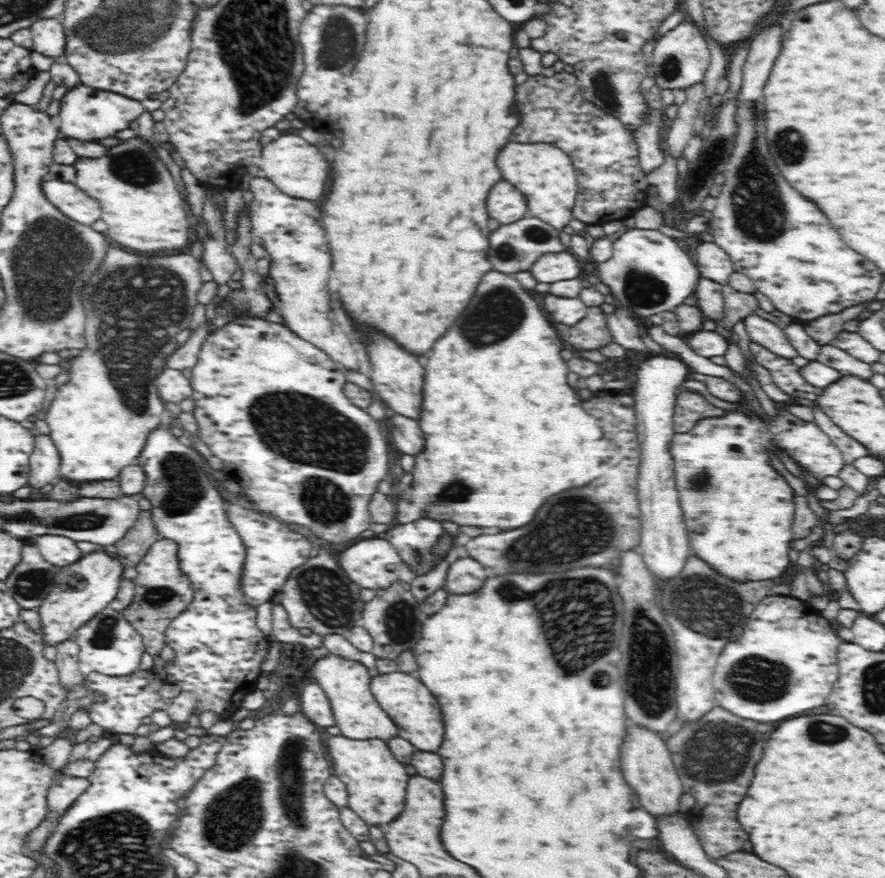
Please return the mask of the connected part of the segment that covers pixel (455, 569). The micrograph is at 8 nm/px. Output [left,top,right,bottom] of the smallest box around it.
[443,558,489,594]

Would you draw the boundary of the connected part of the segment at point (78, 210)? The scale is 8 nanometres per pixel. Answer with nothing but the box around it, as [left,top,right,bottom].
[42,180,101,226]

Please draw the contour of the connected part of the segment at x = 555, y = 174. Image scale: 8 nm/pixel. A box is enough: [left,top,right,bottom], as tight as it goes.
[498,144,578,231]

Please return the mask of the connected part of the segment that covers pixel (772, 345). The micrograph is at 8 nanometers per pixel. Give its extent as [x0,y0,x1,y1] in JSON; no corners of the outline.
[743,315,798,360]

